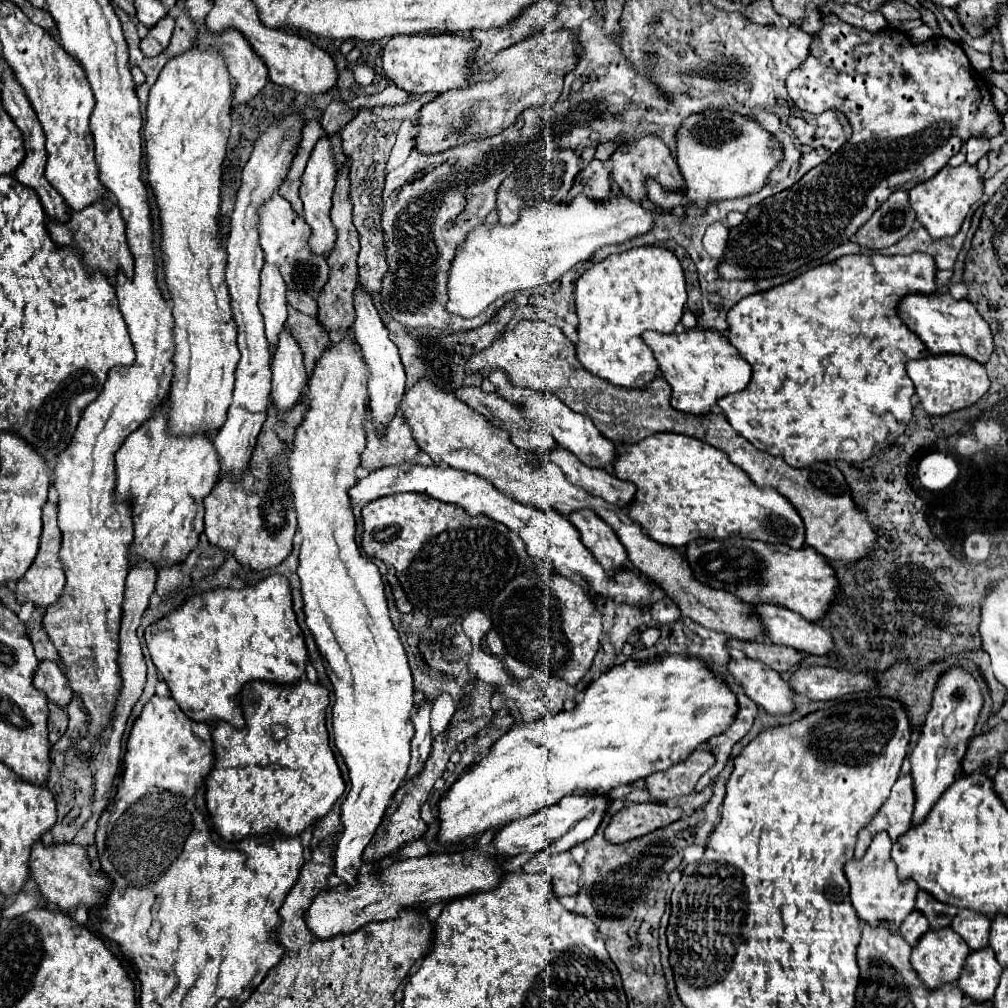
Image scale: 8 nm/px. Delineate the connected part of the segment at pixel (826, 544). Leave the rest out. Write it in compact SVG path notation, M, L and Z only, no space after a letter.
M521 321L513 331L503 333L491 347L483 349L481 353L475 353L469 361L467 361L467 371L469 373L487 373L495 367L501 367L507 371L507 375L511 377L511 383L517 387L527 387L527 389L537 389L537 391L545 391L549 395L557 395L569 409L573 409L575 413L581 413L585 417L589 417L595 427L615 445L625 445L625 443L637 443L653 433L683 433L689 437L695 437L699 441L705 441L721 451L725 451L731 459L731 463L735 463L737 467L741 467L751 481L757 487L775 487L775 491L779 491L785 499L789 499L789 503L797 509L797 513L801 515L803 523L805 523L805 545L813 547L815 551L819 551L821 555L825 555L827 559L837 559L837 561L857 561L861 557L865 557L871 549L871 545L875 543L875 533L871 531L871 523L867 521L867 517L863 513L859 513L851 501L851 491L841 475L841 471L835 467L833 461L829 463L815 463L811 467L805 469L793 469L789 467L783 457L773 457L765 451L755 449L749 441L745 441L745 437L741 437L725 419L725 415L721 413L705 413L705 415L689 415L683 411L675 411L669 403L671 399L671 387L667 385L667 381L663 377L655 377L651 383L647 383L643 389L627 389L627 387L615 387L609 381L595 377L589 371L583 371L575 353L575 345L565 337L565 333L559 327L553 327L547 321Z

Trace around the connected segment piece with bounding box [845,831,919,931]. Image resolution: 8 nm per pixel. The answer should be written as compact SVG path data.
M877 833L865 853L865 857L861 859L851 859L845 865L845 875L851 883L851 903L859 915L859 919L877 925L879 921L887 921L891 931L899 931L899 925L903 923L903 919L907 917L907 913L911 913L911 909L915 907L915 895L919 891L919 887L915 885L915 881L903 881L901 877L897 877L897 869L895 863L891 859L891 837L887 837L887 833Z

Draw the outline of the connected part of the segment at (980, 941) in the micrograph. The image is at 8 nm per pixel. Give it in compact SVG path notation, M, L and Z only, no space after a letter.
M959 909L951 921L951 927L967 941L973 951L989 945L989 917L971 913L971 909Z

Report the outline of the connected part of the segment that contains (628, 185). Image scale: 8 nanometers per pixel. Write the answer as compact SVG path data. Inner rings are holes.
M645 135L641 139L637 139L631 145L621 145L613 157L611 157L611 177L615 179L615 183L621 187L621 191L625 195L629 195L633 201L641 201L643 205L647 205L647 209L651 209L653 205L649 205L649 201L645 199L645 187L643 187L643 179L647 175L651 175L655 181L659 181L665 189L681 189L683 187L683 179L679 173L679 167L669 151L669 147L663 143L661 137L657 135Z

